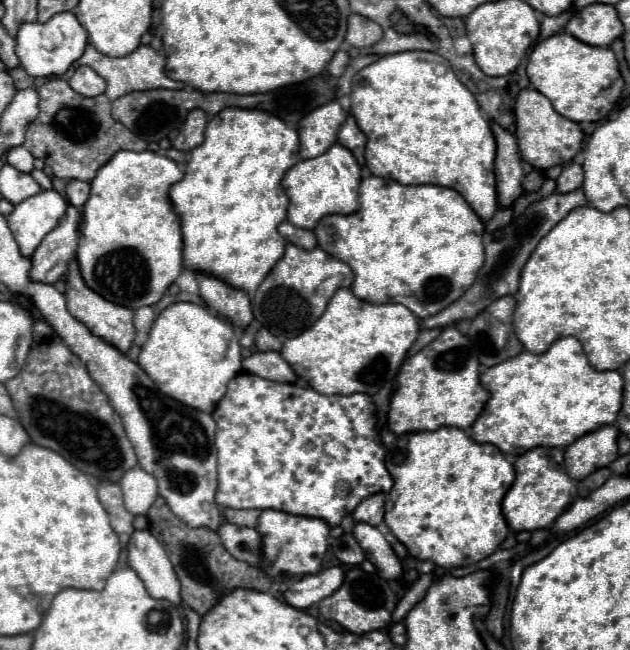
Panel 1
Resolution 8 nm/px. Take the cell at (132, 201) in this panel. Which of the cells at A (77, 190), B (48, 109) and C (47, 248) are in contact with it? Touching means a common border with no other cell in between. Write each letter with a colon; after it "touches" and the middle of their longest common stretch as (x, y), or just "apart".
A: touches (88, 195)
B: touches (112, 157)
C: touches (80, 232)

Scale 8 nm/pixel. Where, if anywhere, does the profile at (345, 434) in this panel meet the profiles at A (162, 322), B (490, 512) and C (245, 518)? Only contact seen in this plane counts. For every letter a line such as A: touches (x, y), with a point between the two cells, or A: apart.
A: touches (225, 390)
B: touches (388, 471)
C: touches (241, 508)

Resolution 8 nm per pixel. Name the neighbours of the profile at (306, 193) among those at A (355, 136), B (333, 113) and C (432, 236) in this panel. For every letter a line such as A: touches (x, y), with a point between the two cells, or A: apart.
A: touches (352, 154)
B: touches (319, 154)
C: touches (342, 213)

